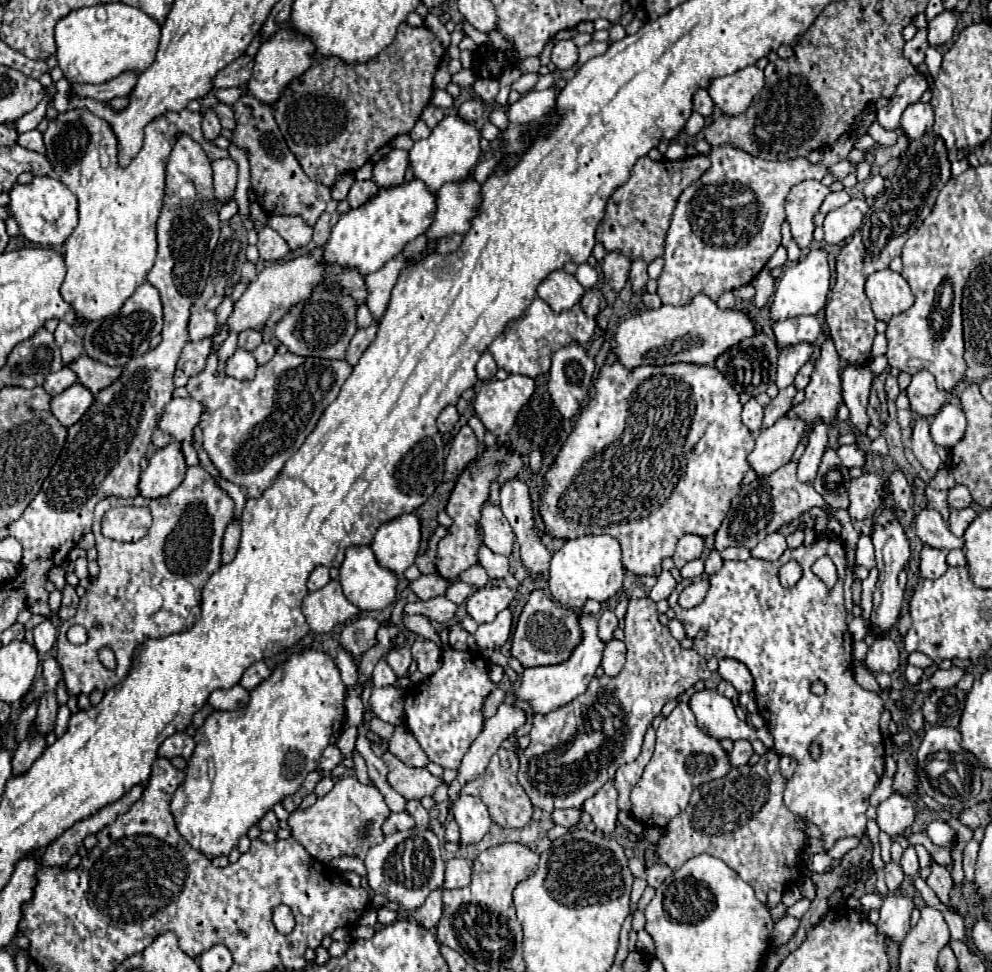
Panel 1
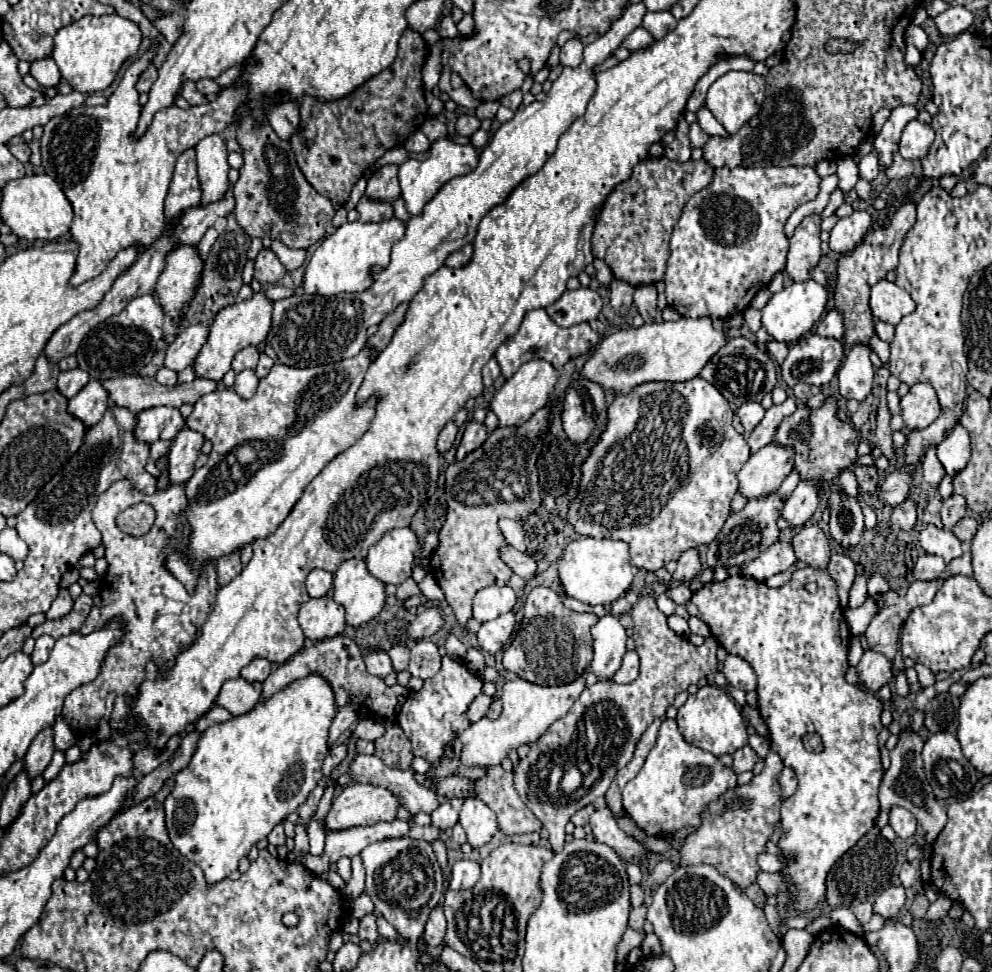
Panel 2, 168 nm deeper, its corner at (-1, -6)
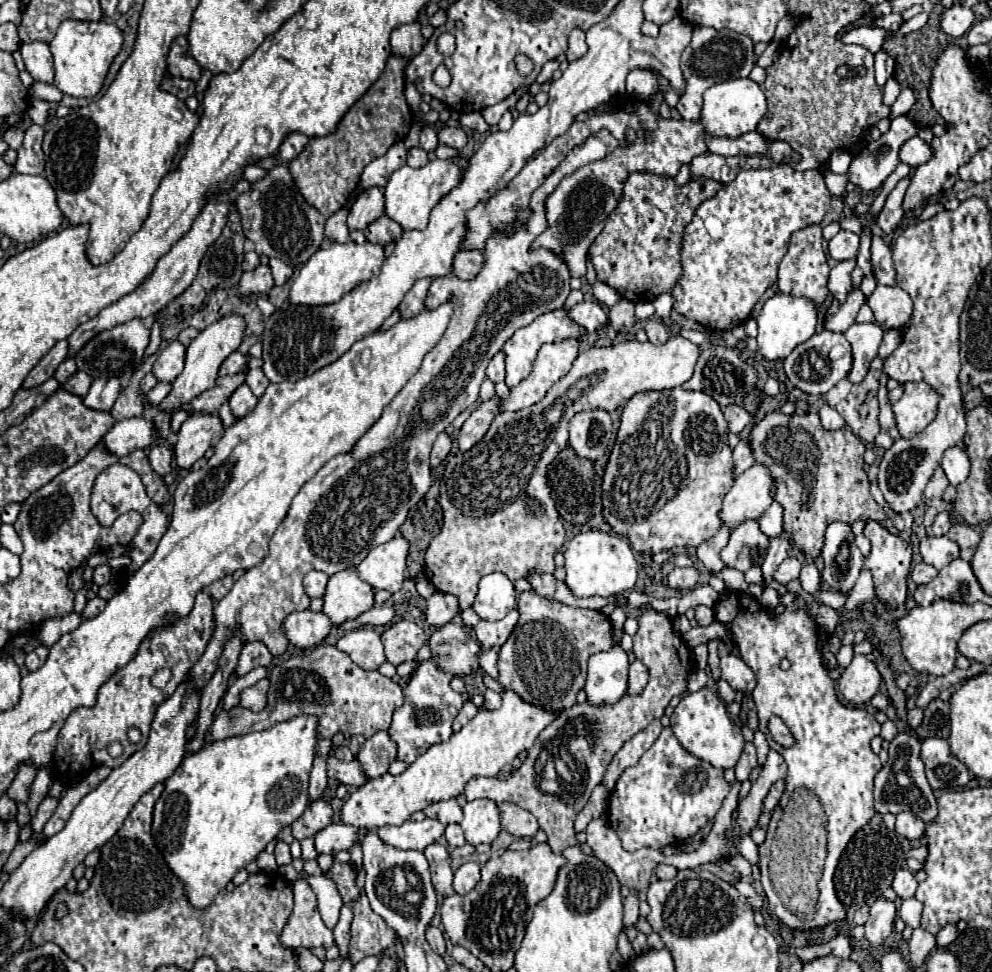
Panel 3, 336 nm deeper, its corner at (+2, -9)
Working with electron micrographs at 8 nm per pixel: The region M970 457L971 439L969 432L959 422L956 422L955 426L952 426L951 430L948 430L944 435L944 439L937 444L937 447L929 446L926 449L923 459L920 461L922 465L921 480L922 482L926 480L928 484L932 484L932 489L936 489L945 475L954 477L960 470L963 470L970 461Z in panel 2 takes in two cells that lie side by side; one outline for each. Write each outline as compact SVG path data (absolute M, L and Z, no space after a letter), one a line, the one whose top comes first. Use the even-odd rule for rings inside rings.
M956 422L944 439L937 444L937 458L946 469L946 475L956 476L970 461L971 439L968 430Z
M929 446L920 463L922 465L922 482L926 480L928 484L932 484L932 489L936 489L946 475L946 469L937 458L937 447Z

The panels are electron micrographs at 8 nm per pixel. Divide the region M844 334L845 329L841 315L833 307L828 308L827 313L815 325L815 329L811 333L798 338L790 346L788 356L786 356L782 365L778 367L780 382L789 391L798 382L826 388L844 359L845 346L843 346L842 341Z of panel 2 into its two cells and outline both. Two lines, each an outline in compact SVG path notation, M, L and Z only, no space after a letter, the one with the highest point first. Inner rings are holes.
M830 307L827 313L817 322L812 332L817 336L842 340L845 334L843 319L836 309Z
M813 332L807 333L803 337L798 338L790 346L788 356L786 356L782 365L778 367L779 380L789 391L798 382L805 382L806 384L826 388L829 384L828 382L832 380L839 366L841 366L841 361L844 359L844 352L845 346L843 346L842 340L817 336Z

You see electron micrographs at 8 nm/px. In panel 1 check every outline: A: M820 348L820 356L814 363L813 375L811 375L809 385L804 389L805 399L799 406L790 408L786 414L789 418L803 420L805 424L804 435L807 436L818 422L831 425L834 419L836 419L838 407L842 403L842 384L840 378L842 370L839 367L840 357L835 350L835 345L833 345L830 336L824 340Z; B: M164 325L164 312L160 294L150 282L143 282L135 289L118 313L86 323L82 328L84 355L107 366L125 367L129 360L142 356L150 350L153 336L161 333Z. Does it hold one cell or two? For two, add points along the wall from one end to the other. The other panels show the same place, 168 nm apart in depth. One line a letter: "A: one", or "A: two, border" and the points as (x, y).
A: one
B: one

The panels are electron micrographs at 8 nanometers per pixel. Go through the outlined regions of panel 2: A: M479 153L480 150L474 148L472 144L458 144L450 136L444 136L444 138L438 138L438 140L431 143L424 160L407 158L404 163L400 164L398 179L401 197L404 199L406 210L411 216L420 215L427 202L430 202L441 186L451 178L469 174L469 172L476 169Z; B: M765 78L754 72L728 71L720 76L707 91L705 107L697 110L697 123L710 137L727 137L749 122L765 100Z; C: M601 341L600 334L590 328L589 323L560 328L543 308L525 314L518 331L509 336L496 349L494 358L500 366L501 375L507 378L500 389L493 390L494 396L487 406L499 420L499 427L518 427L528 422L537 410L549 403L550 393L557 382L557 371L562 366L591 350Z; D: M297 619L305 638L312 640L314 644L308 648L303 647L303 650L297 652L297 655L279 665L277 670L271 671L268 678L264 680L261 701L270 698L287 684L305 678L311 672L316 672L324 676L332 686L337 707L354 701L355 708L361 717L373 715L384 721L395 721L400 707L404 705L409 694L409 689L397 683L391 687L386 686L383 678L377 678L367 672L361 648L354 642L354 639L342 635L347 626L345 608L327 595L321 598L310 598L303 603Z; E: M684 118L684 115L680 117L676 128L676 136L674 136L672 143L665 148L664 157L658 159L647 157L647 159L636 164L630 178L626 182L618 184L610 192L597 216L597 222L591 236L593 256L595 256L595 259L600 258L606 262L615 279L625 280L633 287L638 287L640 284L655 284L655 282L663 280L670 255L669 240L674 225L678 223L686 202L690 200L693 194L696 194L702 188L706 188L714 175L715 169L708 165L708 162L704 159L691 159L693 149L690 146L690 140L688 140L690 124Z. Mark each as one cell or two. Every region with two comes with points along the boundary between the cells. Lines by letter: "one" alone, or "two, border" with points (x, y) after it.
A: one
B: two, border (705, 107), (716, 120), (729, 134)
C: two, border (557, 370), (548, 361), (531, 359), (525, 361), (507, 379)
D: two, border (341, 635), (338, 634), (320, 639), (314, 643)
E: two, border (665, 155), (670, 159), (681, 162), (691, 159)

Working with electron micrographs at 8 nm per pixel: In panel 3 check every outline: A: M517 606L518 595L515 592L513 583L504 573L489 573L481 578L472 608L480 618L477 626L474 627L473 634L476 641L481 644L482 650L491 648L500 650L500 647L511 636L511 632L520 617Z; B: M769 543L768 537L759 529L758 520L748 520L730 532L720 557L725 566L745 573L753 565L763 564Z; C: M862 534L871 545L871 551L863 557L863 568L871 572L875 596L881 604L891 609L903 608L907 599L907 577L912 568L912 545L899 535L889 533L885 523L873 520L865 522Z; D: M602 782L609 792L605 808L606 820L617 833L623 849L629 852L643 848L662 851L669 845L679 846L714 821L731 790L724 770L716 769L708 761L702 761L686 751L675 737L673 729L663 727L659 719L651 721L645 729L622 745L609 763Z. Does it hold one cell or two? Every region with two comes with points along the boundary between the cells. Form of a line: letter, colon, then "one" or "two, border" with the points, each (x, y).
A: two, border (516, 607), (497, 620), (480, 619)
B: one
C: one
D: two, border (663, 727), (656, 739), (640, 755), (637, 762), (629, 766), (616, 779), (609, 793)

